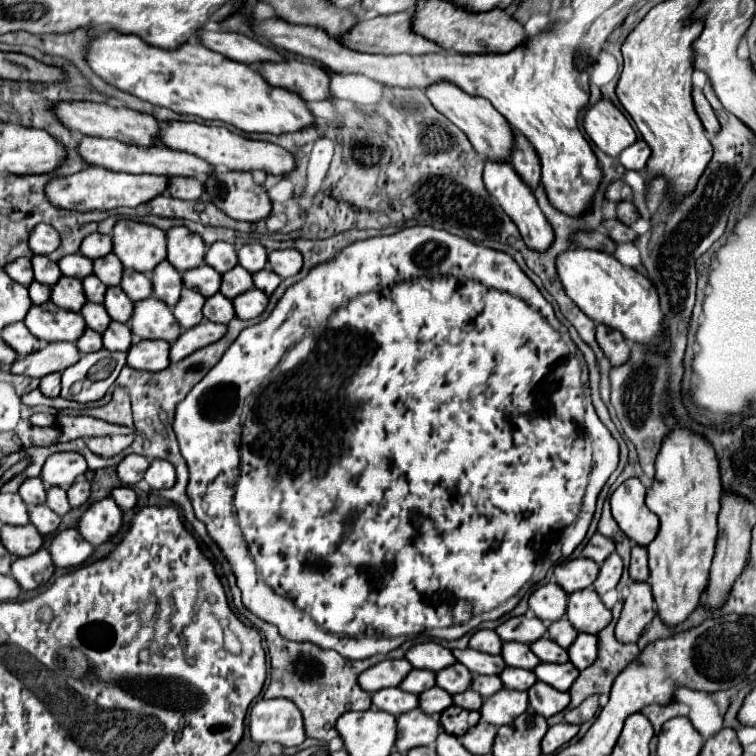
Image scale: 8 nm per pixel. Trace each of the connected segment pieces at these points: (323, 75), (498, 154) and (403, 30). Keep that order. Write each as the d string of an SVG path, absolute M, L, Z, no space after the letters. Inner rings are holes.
M289 59L283 63L261 63L257 67L273 87L283 87L293 93L299 93L307 101L331 99L331 73L319 63L303 63L297 59Z
M441 81L439 85L431 85L427 87L427 97L433 103L433 107L437 111L441 111L449 121L453 121L471 141L473 149L481 155L485 155L487 161L493 159L501 159L503 163L507 163L511 159L511 151L513 151L513 143L515 143L515 133L511 129L511 125L505 121L505 117L501 117L501 113L489 103L489 99L485 97L473 97L461 89L457 89L451 83Z
M403 11L403 13L393 13L393 15L379 15L375 19L369 21L361 21L345 39L341 39L341 43L345 43L349 49L355 51L363 51L363 53L385 53L385 55L393 55L393 53L407 53L407 55L425 55L425 53L441 53L445 49L441 49L437 43L427 41L425 37L417 35L411 27L413 23L413 11Z

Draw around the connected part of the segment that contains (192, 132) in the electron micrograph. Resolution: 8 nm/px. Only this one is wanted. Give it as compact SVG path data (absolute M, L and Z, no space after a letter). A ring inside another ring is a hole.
M171 121L161 125L159 141L175 151L185 151L209 161L213 167L227 167L229 171L265 171L267 175L287 175L295 169L295 157L279 145L255 141L245 135L233 133L227 127L199 125L187 121Z

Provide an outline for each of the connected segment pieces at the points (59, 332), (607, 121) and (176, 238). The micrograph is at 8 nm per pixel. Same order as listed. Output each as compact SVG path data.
M51 301L45 305L33 305L25 317L27 329L45 343L53 341L71 341L75 343L87 325L81 313L61 309Z
M605 97L587 111L585 131L589 133L593 143L611 157L617 157L637 139L629 115L619 105Z
M173 227L167 231L167 261L171 265L175 265L175 269L179 269L181 273L199 267L205 261L205 243L201 239L201 235L191 233L187 227Z

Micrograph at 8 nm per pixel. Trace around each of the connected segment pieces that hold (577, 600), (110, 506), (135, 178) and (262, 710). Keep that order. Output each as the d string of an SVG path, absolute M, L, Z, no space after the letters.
M583 589L569 595L567 619L577 631L599 633L611 623L611 611L593 589Z
M107 497L103 501L93 503L85 515L79 521L79 533L89 541L91 545L99 547L107 541L111 541L123 525L123 511L113 501L113 497Z
M87 167L81 173L69 177L57 177L45 187L45 195L53 205L61 209L75 209L75 211L109 211L117 207L137 207L147 203L159 195L163 195L169 187L169 177L157 175L131 175L131 173L113 173L107 169Z
M259 699L251 709L249 731L255 743L275 741L293 747L305 741L301 711L289 699Z

